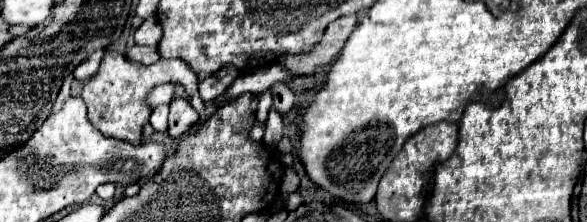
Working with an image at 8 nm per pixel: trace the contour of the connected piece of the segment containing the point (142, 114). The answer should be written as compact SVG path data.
M106 55L102 61L102 69L86 83L82 91L82 99L88 107L90 123L104 133L106 137L114 137L120 141L128 141L132 145L142 141L142 125L150 119L150 109L146 105L148 91L160 83L180 83L190 95L190 105L202 113L206 103L198 95L198 79L196 73L182 59L160 59L154 65L138 65L134 61L124 59L122 55Z

